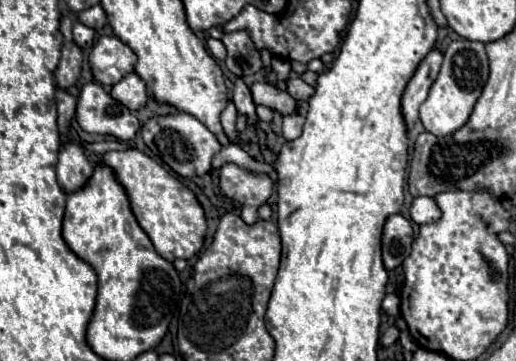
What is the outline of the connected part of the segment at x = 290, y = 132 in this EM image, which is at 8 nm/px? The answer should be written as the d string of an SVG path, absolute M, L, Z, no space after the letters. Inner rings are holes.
M298 101L300 111L296 115L288 115L284 117L284 125L282 125L282 135L286 141L292 141L294 137L302 135L302 127L304 127L304 119L306 119L306 111L308 111L308 103L306 101Z

